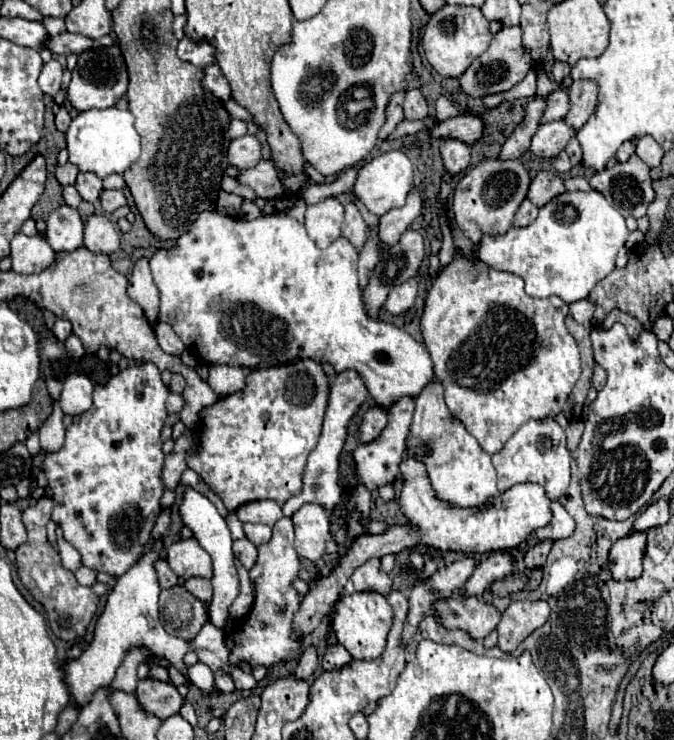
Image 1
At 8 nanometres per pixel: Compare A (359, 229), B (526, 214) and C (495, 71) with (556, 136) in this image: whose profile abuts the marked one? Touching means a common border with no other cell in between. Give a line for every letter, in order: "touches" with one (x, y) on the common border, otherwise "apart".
A: apart
B: apart
C: apart

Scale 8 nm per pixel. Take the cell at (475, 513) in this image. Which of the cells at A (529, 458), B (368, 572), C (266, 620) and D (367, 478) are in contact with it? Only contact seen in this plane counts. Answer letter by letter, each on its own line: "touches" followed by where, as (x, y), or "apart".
A: touches (530, 482)
B: touches (363, 564)
C: touches (293, 619)
D: touches (399, 463)

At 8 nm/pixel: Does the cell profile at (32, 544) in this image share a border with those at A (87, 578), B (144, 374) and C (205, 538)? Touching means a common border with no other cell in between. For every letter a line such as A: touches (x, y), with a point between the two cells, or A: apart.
A: touches (79, 582)
B: touches (52, 505)
C: apart

